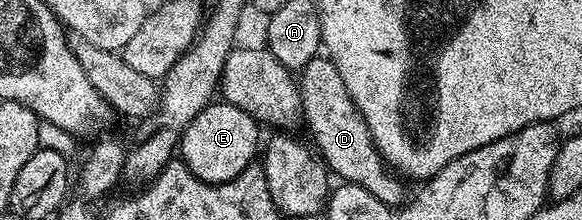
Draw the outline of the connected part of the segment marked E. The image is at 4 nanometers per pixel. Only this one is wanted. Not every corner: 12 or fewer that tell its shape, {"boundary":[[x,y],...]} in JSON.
{"boundary":[[226,102],[196,114],[183,165],[224,184],[256,163],[259,121]]}

